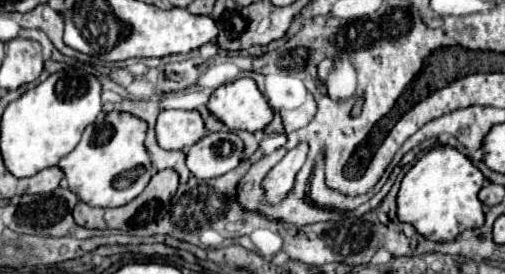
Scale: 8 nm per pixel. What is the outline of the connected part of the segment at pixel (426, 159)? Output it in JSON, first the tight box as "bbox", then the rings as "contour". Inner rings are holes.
{"bbox":[397,147,485,243],"contour":[[[435,147],[429,153],[425,153],[405,173],[401,187],[399,187],[399,193],[397,193],[397,219],[401,223],[413,225],[415,231],[429,241],[435,241],[435,243],[453,241],[461,231],[475,229],[475,227],[483,225],[483,221],[485,221],[483,203],[477,199],[477,193],[483,187],[483,183],[485,183],[485,177],[481,175],[481,171],[477,167],[473,167],[473,163],[465,155],[461,155],[453,147]]]}

